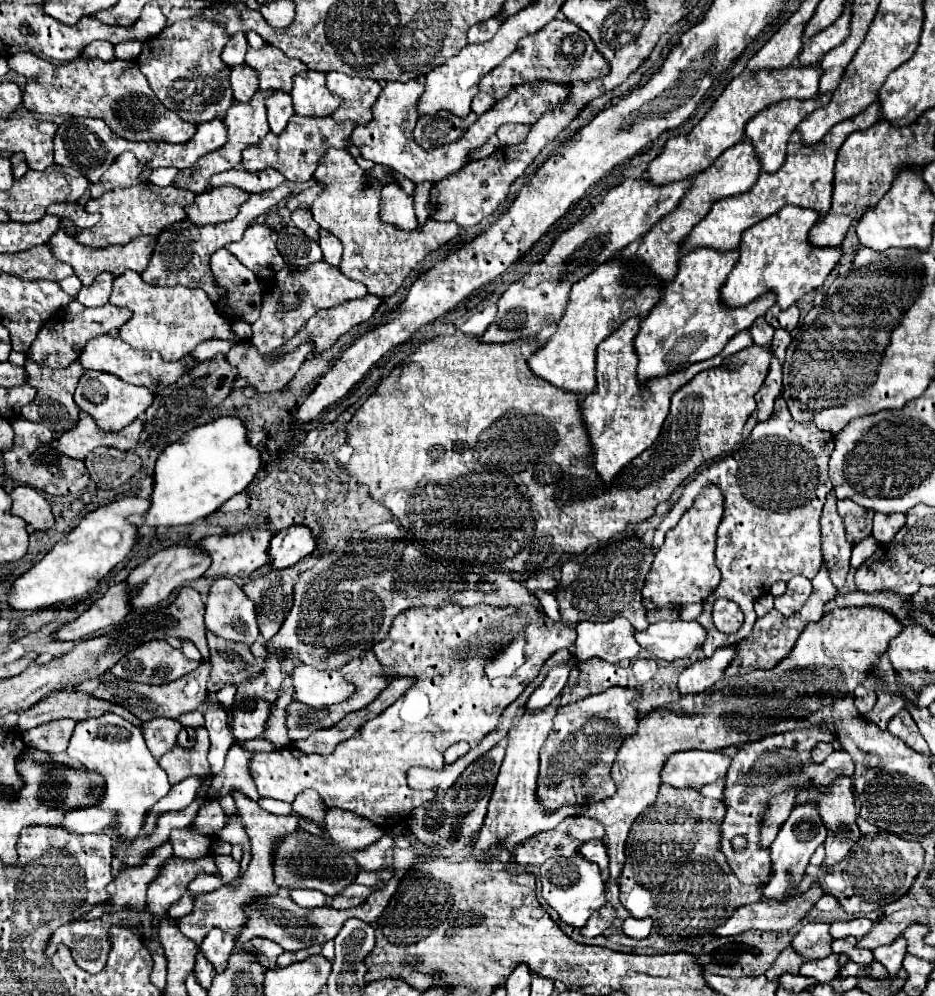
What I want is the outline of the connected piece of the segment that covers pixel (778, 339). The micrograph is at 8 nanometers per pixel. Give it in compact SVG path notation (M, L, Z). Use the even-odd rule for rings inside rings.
M775 329L773 341L771 341L771 351L773 351L773 355L777 355L779 359L783 359L789 343L791 343L791 335L789 335L787 331L783 331L783 329Z

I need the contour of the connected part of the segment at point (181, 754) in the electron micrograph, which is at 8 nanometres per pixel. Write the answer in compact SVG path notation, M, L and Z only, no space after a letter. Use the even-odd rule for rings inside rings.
M205 727L197 729L197 745L193 751L185 751L181 747L175 747L173 751L165 753L165 757L159 759L159 765L169 775L169 783L175 785L183 781L189 775L207 775L209 773L209 735Z

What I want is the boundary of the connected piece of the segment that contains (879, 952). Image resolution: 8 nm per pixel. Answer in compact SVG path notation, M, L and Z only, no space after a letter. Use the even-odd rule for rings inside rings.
M897 937L893 943L881 945L881 947L873 949L871 953L873 953L875 961L879 961L889 971L889 975L897 975L897 971L901 969L903 955L907 953L905 951L905 939L903 937Z

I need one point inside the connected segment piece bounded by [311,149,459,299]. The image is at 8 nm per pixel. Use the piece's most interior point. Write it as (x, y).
(378, 254)

